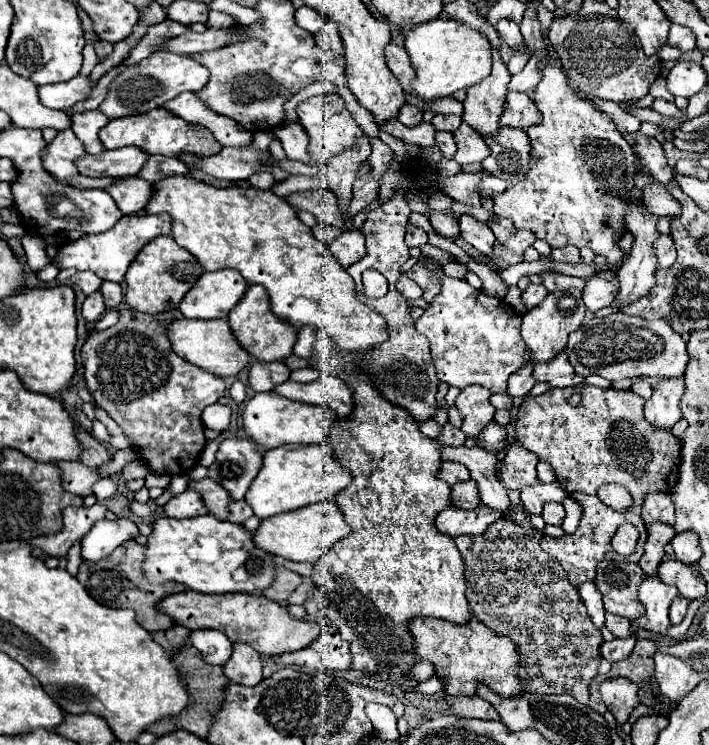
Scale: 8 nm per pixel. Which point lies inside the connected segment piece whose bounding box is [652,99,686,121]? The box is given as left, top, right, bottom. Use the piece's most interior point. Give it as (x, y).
(663, 107)

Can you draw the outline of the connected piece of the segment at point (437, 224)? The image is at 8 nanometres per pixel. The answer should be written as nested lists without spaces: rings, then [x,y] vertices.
[[[430,211],[428,219],[432,227],[446,239],[458,239],[460,229],[458,229],[458,219],[452,215],[452,211]]]

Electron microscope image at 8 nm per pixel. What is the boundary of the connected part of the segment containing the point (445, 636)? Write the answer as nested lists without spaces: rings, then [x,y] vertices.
[[[416,617],[408,623],[414,637],[418,661],[430,661],[434,675],[442,681],[448,695],[476,695],[476,685],[484,683],[502,697],[516,697],[522,693],[518,673],[518,653],[512,639],[492,633],[478,617],[470,617],[464,625],[452,625],[444,619]]]

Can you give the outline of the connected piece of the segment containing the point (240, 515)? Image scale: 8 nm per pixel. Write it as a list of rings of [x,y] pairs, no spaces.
[[[244,499],[232,501],[232,503],[228,505],[228,521],[242,525],[248,517],[252,517],[252,509],[248,507],[248,503],[246,503]]]

